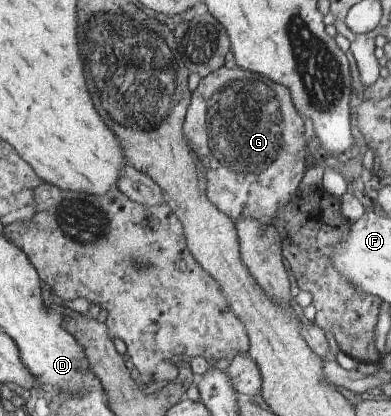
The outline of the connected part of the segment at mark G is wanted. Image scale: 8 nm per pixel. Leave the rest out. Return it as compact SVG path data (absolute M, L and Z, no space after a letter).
M222 65L220 69L216 69L214 73L210 73L201 78L200 85L194 90L194 105L190 105L190 117L186 117L186 139L190 141L192 149L198 153L200 163L204 165L206 171L206 193L210 193L210 199L218 205L218 209L228 215L231 219L238 217L252 217L260 223L272 224L278 213L294 201L298 201L300 193L300 183L306 175L306 156L310 154L310 141L306 140L306 117L302 117L302 113L298 113L296 106L293 104L292 94L288 87L280 85L280 83L272 81L268 77L259 73L251 72L249 69L232 68Z

